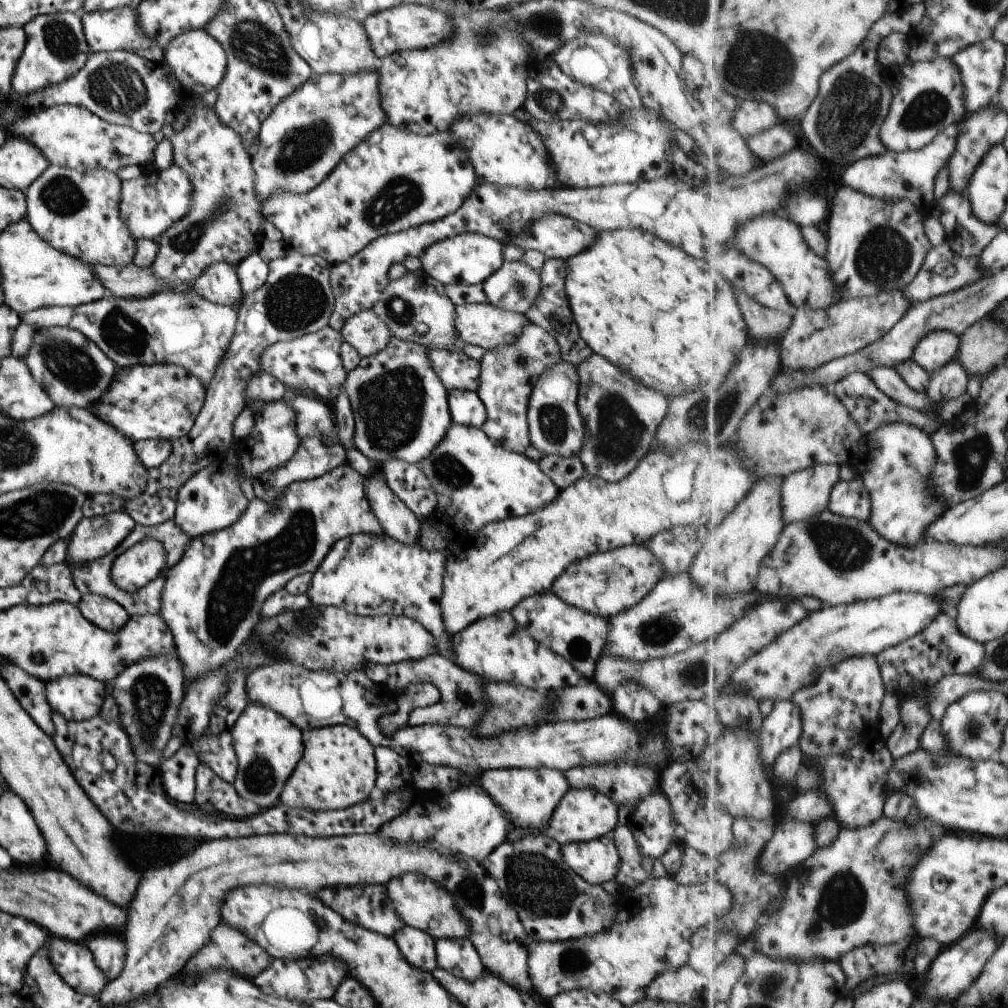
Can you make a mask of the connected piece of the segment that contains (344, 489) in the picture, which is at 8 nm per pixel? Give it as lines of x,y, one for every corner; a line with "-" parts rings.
344,464
314,480
290,484
282,494
278,494
274,504
254,497
254,500
248,503
246,512
232,526
193,538
184,556
172,568
166,568
164,546
152,538
140,540
138,544
114,559
111,576
123,591
133,592
146,582
153,582
158,577
165,578
159,615
175,637
178,660
186,676
184,688
188,688
196,678
234,660
240,647
248,641
254,633
254,628
262,620
261,608
264,601
275,592
284,589
295,576
304,573
312,575
316,572
326,554
330,552
330,548
338,540
355,534
385,535
366,498
364,481
364,475
350,465

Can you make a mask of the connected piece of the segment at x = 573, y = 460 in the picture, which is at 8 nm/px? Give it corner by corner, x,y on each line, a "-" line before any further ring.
544,455
537,462
542,472
554,481
556,488
563,491
565,488
576,484
586,473
586,468
578,455
563,457
560,455

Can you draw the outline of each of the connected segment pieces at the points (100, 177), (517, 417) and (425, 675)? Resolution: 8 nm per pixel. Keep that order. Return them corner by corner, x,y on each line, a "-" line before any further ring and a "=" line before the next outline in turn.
63,166
48,168
24,192
27,221
32,230
55,248
89,265
126,266
133,262
136,242
120,218
121,180
109,170
80,172
=
528,321
522,334
506,346
486,350
481,364
480,384
476,394
480,397
486,409
486,422
482,424
482,432
500,444
506,450
523,454
531,445
527,406
533,385
544,371
561,361
561,350
552,333
541,326
=
430,655
420,660
408,660
408,662
398,662
390,666
368,663
366,670
363,671
372,682
384,684
396,694
404,692
410,684
421,682
430,682
438,688
441,694
440,700
429,707
414,708
409,716
410,725
440,725
472,729
472,726
476,726
480,714
484,712
484,706
482,706
484,678
460,668
451,659
444,658
442,655

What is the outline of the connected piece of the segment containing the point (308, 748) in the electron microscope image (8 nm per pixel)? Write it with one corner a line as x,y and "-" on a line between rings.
330,725
302,731
302,760
284,784
280,800
286,806
308,810
338,810
350,808
369,798
378,778
375,746
356,728

